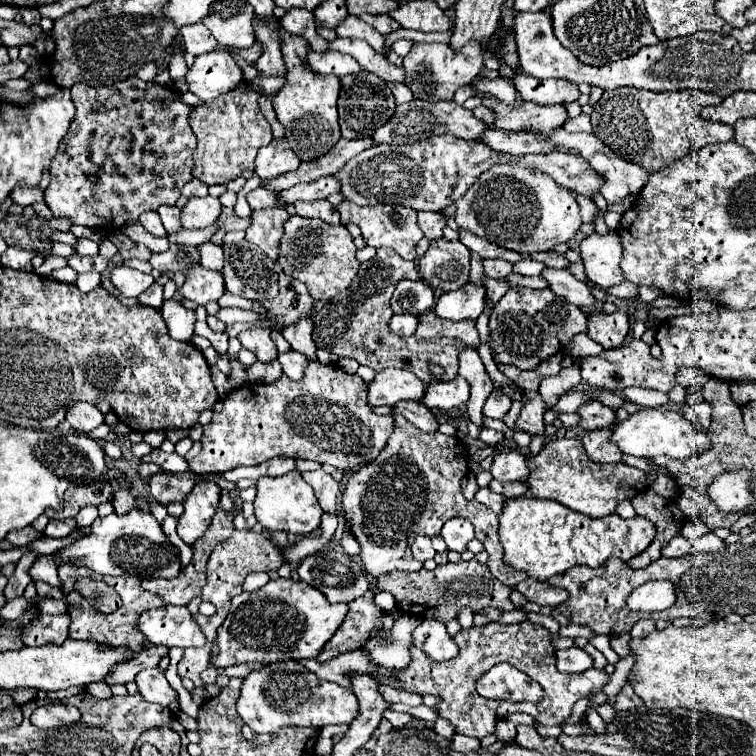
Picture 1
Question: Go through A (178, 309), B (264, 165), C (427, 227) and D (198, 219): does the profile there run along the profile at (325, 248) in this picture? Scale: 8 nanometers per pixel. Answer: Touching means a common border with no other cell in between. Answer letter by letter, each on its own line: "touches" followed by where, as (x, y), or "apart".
A: apart
B: apart
C: apart
D: apart

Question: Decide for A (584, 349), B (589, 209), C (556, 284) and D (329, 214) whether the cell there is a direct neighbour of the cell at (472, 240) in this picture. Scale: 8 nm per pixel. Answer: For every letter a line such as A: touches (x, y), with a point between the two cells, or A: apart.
A: apart
B: apart
C: apart
D: apart

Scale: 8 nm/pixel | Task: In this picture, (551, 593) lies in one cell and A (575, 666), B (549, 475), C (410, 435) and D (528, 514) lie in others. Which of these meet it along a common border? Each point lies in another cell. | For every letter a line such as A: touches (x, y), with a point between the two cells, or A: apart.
A: apart
B: apart
C: touches (520, 582)
D: touches (537, 580)

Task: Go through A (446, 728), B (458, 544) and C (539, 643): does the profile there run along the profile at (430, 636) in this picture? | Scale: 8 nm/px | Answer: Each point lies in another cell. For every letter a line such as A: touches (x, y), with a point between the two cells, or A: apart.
A: apart
B: apart
C: touches (442, 660)

